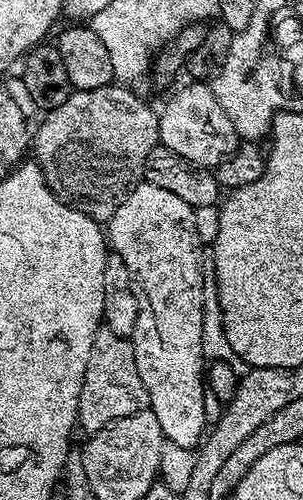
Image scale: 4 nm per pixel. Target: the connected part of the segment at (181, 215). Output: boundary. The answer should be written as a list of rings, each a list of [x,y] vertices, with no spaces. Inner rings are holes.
[[[141,182],[133,188],[132,193],[114,210],[114,214],[106,221],[106,240],[110,245],[111,251],[117,252],[126,262],[126,270],[130,270],[130,282],[134,286],[134,298],[138,298],[138,322],[134,334],[130,338],[134,346],[134,358],[138,362],[138,378],[142,378],[142,386],[146,386],[148,395],[148,408],[158,418],[158,426],[162,426],[162,434],[165,441],[176,446],[186,446],[195,449],[203,441],[206,435],[206,429],[209,427],[210,410],[204,403],[204,394],[206,391],[205,369],[206,357],[204,347],[202,346],[202,314],[205,312],[202,308],[202,286],[204,285],[204,275],[200,265],[200,250],[202,241],[196,237],[196,216],[197,213],[189,204],[182,202],[178,194],[170,194],[170,190],[162,190],[162,186],[154,186],[147,182]]]

